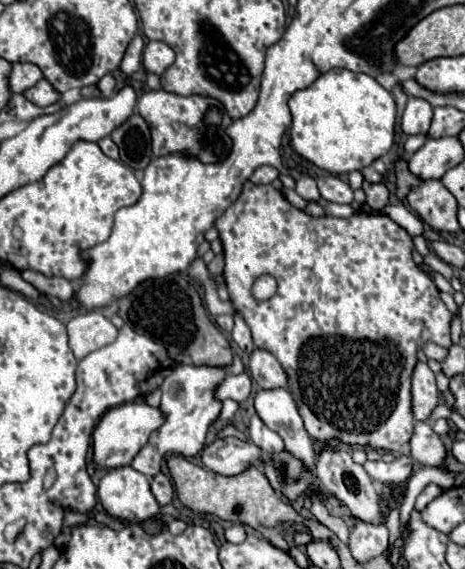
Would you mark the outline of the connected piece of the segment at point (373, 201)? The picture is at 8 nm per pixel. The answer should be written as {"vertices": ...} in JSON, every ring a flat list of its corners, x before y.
{"vertices":[[365,181,363,183,363,191,367,195,367,205,373,211,381,211,389,203,389,191,387,191,387,187,383,183,369,183,369,181]]}

